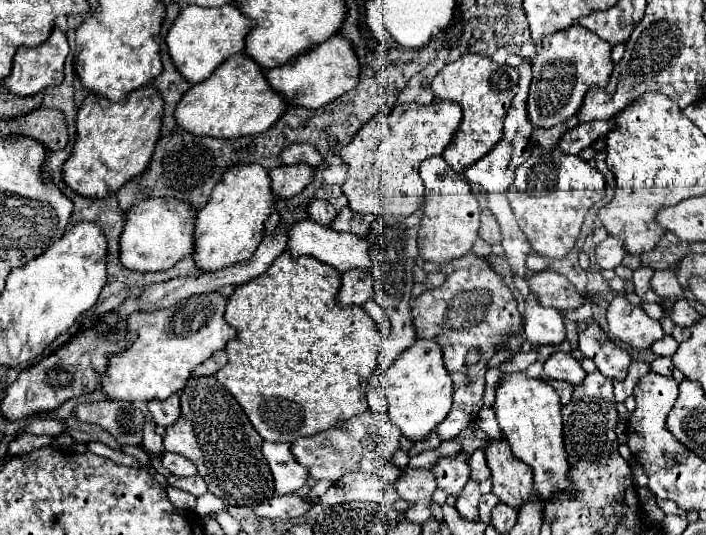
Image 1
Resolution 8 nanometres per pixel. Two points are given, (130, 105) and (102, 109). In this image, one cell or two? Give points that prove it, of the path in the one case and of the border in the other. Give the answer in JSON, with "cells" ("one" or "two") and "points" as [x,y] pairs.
{"cells":"one","points":[[117,111]]}

